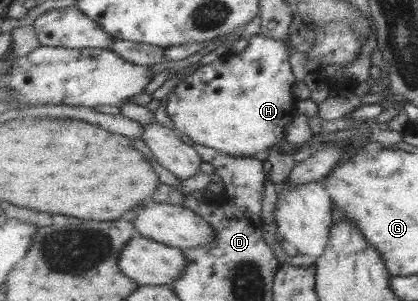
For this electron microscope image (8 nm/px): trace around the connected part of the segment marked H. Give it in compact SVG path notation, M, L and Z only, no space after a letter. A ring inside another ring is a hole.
M262 34L252 36L240 54L229 51L210 64L198 67L186 76L169 94L166 112L178 132L187 135L194 143L206 145L234 156L260 156L274 145L284 141L285 128L299 115L299 101L293 95L295 75L289 63L292 50L285 40L272 39Z

